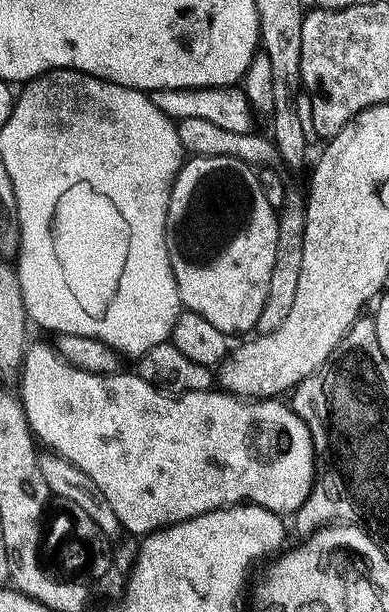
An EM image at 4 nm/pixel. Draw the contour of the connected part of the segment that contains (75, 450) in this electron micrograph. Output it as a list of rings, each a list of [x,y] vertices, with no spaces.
[[[41,342],[38,346],[30,345],[25,356],[23,373],[19,379],[19,397],[21,407],[25,409],[25,415],[29,421],[29,427],[33,429],[34,439],[46,451],[52,452],[67,459],[75,468],[79,468],[107,496],[107,504],[111,504],[111,512],[121,522],[121,529],[127,535],[141,534],[148,536],[163,530],[167,526],[177,526],[180,522],[186,522],[192,518],[198,518],[204,514],[210,514],[216,510],[224,510],[231,506],[252,504],[261,506],[264,510],[270,510],[273,514],[293,516],[308,500],[313,491],[317,478],[317,457],[319,451],[313,446],[313,433],[309,426],[298,416],[292,405],[281,400],[246,400],[228,392],[214,392],[213,390],[199,391],[194,394],[182,394],[174,396],[161,390],[157,390],[147,380],[138,377],[136,373],[122,372],[120,374],[92,374],[75,368],[66,358],[57,351],[56,345]]]

